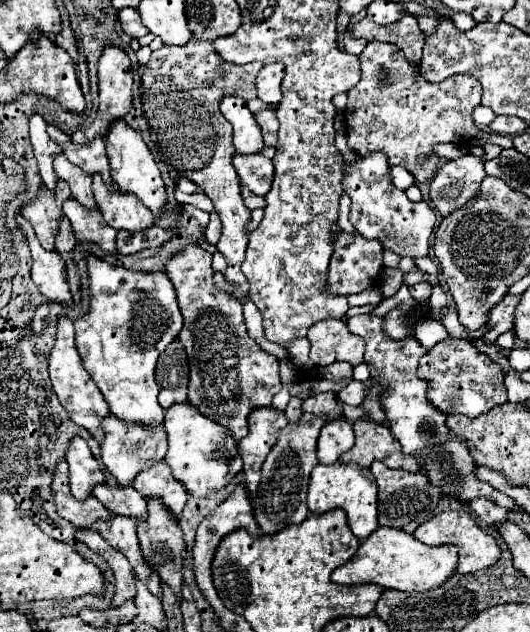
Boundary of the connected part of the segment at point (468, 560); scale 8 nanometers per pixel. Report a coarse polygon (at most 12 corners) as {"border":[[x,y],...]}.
{"border":[[441,513],[413,535],[425,545],[459,547],[459,573],[501,557],[469,513]]}

